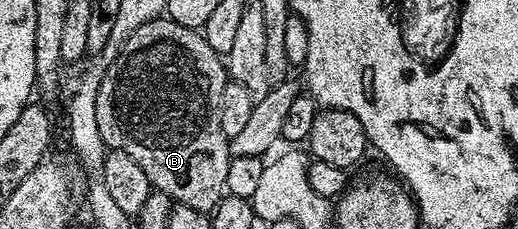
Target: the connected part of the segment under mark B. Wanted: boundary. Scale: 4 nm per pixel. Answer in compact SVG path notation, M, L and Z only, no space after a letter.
M167 16L156 18L152 22L142 24L134 31L120 46L118 56L114 64L110 64L109 71L103 77L102 86L98 89L97 98L97 120L98 131L108 150L121 150L133 160L149 178L149 184L157 191L165 193L172 199L173 203L181 206L189 206L201 212L211 212L220 203L222 195L225 193L226 172L230 161L230 138L224 134L220 123L220 104L222 102L223 88L229 83L228 72L221 55L217 54L214 48L204 38L199 29L183 27Z

